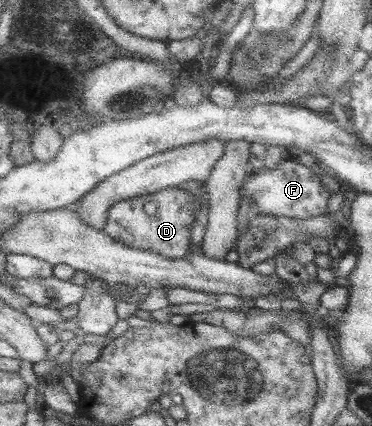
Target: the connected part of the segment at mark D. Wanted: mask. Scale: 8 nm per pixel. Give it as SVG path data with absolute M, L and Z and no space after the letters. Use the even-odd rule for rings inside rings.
M163 189L153 195L117 201L108 213L108 221L103 232L115 241L136 249L147 249L167 258L185 258L193 251L191 231L196 217L196 202L194 196L185 189ZM149 200L155 200L155 208L145 210L142 206Z

